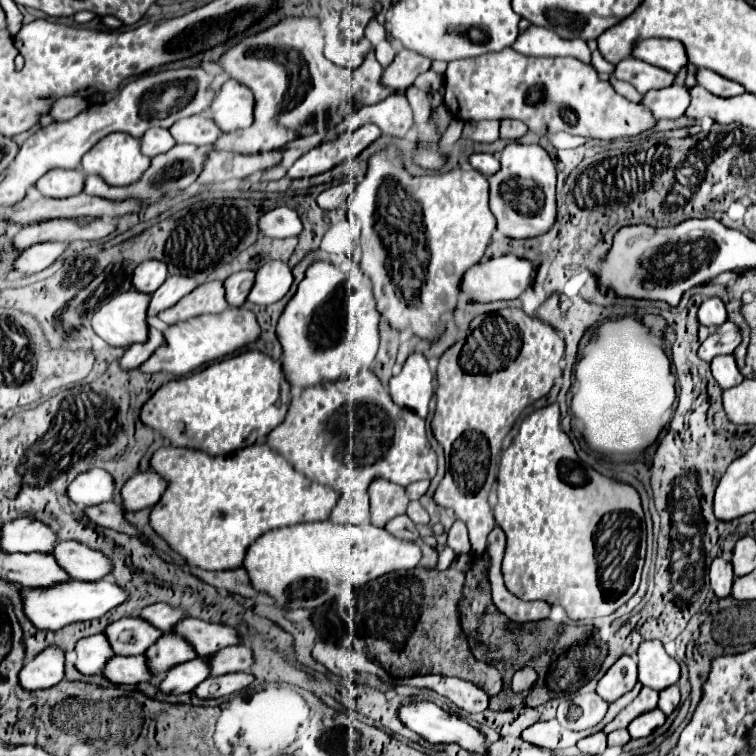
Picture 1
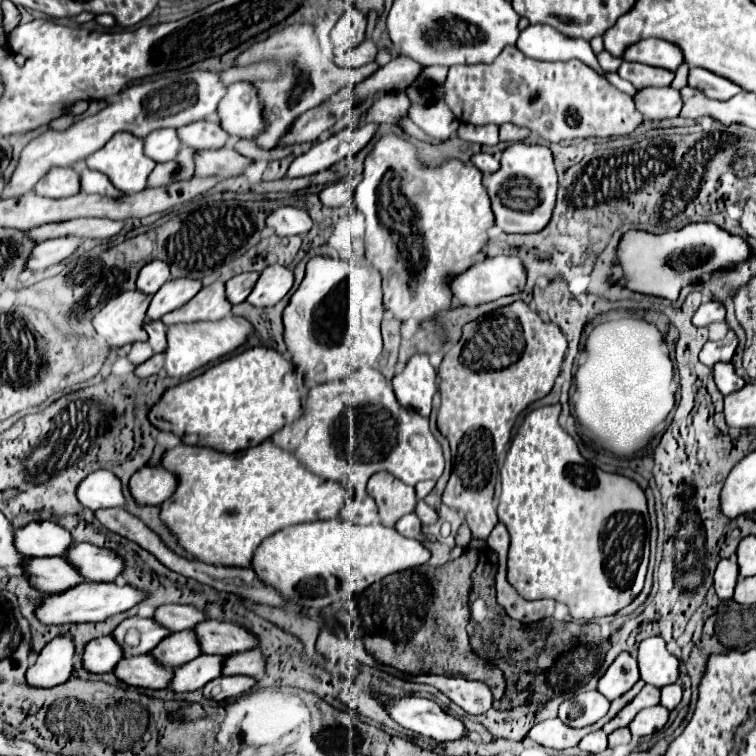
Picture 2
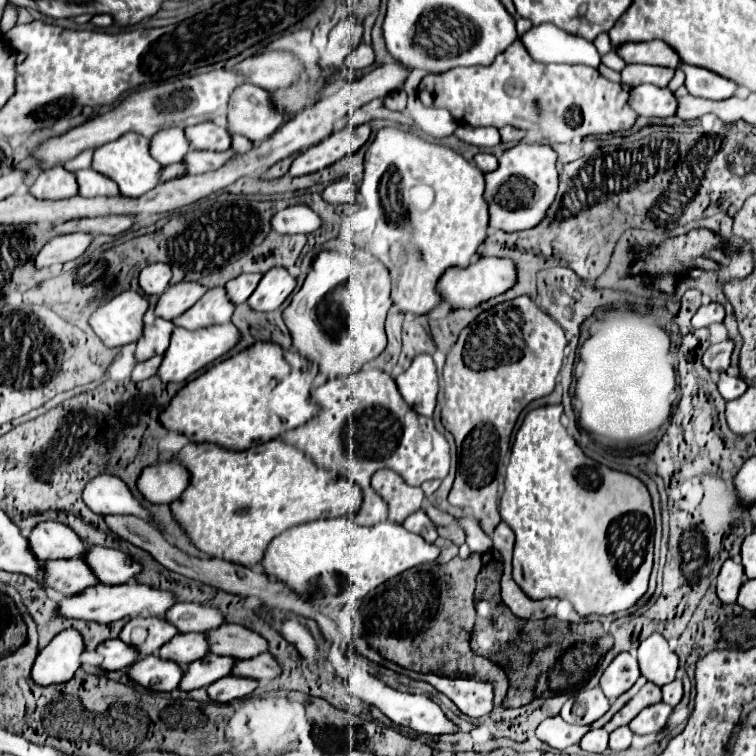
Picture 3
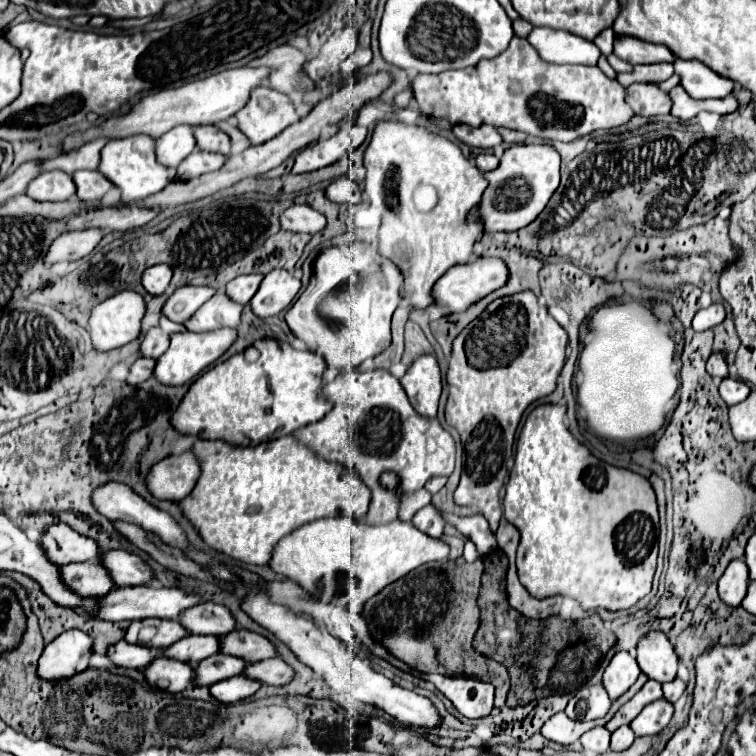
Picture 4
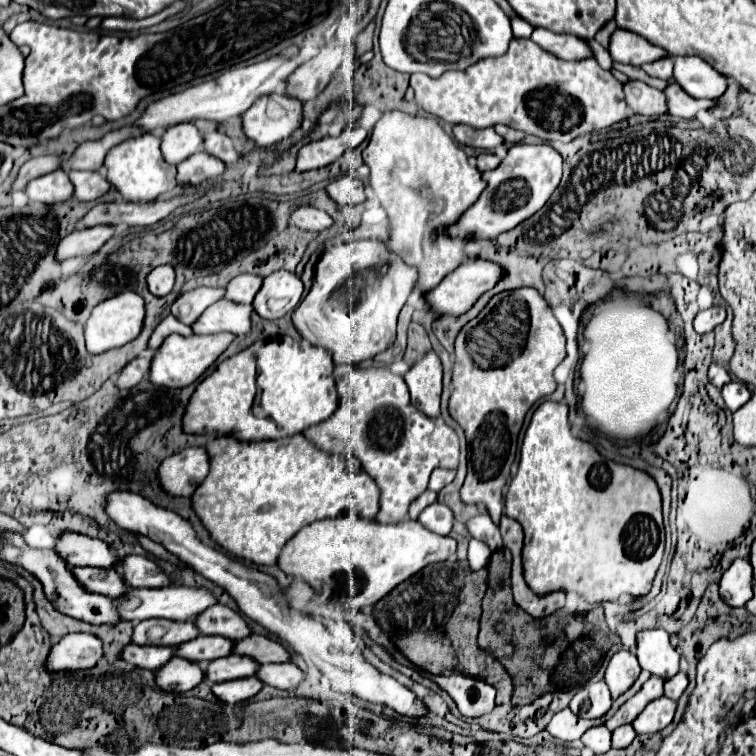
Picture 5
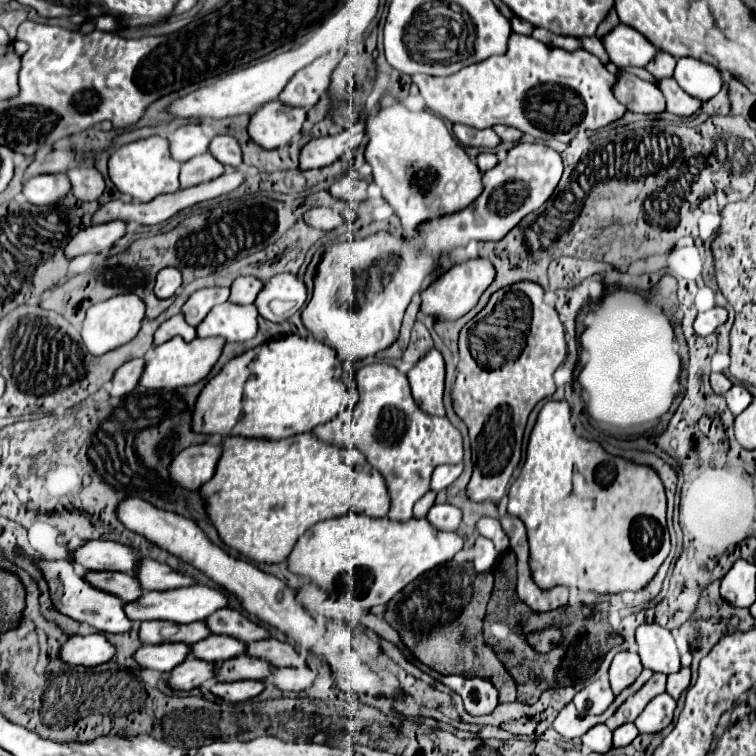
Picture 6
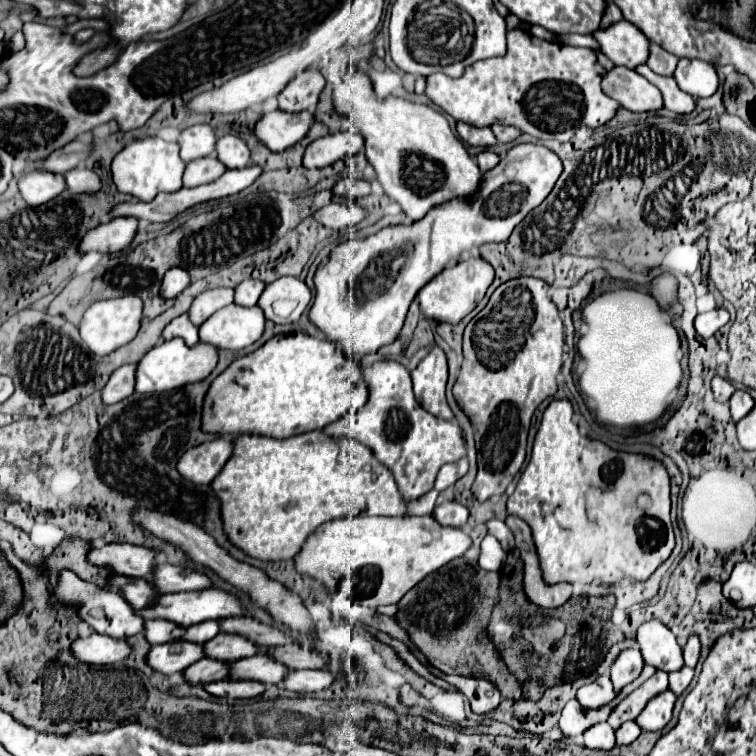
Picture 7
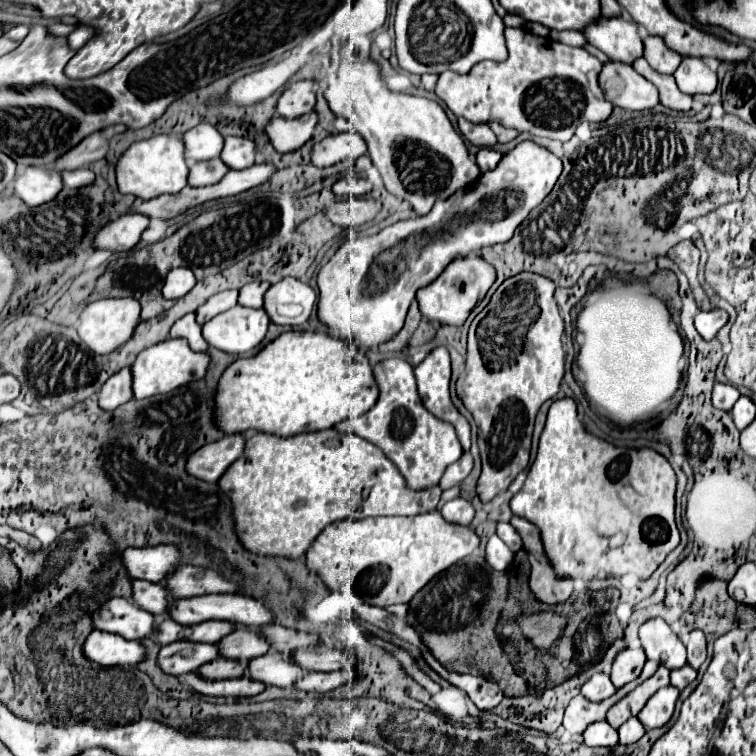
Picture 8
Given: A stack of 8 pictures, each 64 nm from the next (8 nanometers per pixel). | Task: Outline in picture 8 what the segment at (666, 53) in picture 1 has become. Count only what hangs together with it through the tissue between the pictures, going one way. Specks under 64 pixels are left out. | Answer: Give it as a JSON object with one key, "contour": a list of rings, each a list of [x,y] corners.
{"contour":[[[600,18],[592,26],[588,24],[584,36],[614,62],[632,64],[644,54],[638,24],[628,18]]]}

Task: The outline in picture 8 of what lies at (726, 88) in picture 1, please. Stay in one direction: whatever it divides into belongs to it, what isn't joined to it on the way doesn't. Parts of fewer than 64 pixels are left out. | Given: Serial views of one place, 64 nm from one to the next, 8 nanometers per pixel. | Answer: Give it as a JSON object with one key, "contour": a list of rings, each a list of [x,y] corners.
{"contour":[[[682,58],[678,70],[674,72],[676,84],[682,92],[694,94],[712,94],[716,90],[716,72],[704,64],[700,58]]]}

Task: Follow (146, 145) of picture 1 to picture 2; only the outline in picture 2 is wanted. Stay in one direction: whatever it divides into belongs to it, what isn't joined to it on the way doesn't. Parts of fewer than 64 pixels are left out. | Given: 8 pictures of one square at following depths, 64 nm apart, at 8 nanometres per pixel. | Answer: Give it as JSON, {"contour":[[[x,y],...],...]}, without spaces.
{"contour":[[[168,128],[168,130],[152,130],[144,138],[144,154],[150,156],[156,162],[172,160],[172,156],[176,156],[176,152],[180,150],[180,146],[182,144],[180,144],[174,128]]]}

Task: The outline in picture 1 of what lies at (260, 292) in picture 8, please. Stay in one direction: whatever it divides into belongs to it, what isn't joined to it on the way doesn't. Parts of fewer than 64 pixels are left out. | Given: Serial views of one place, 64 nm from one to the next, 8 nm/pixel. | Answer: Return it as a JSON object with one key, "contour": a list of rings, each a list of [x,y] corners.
{"contour":[[[240,270],[240,272],[230,274],[224,280],[226,302],[230,306],[242,306],[248,298],[250,290],[252,290],[252,284],[254,284],[254,272],[252,270]]]}

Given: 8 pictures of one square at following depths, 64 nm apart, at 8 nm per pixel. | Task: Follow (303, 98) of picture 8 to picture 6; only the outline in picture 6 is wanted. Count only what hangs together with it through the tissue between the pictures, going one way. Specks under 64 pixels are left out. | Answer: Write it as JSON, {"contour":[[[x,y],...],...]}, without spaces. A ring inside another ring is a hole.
{"contour":[[[328,52],[316,58],[306,68],[298,70],[286,88],[280,92],[278,100],[282,100],[288,106],[302,106],[310,108],[318,102],[318,98],[328,90],[330,86],[330,74],[338,66],[342,56],[338,52]],[[316,96],[316,100],[314,100]]]}

